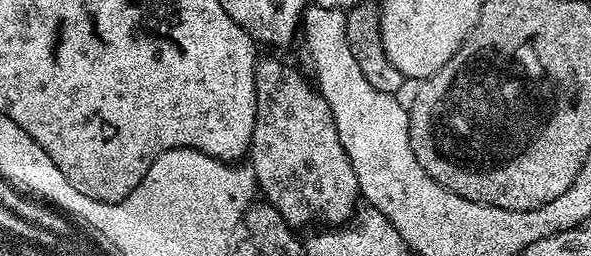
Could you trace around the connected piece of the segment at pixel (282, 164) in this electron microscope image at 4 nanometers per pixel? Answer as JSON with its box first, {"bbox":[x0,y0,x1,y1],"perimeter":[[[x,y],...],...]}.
{"bbox":[249,58,361,229],"perimeter":[[[260,58],[255,64],[255,128],[249,148],[249,166],[255,170],[255,182],[262,198],[275,207],[284,223],[292,228],[300,229],[318,219],[323,225],[343,225],[356,214],[355,202],[361,199],[357,173],[353,173],[353,165],[337,133],[331,106],[312,84],[310,87],[289,64],[279,59]]]}

